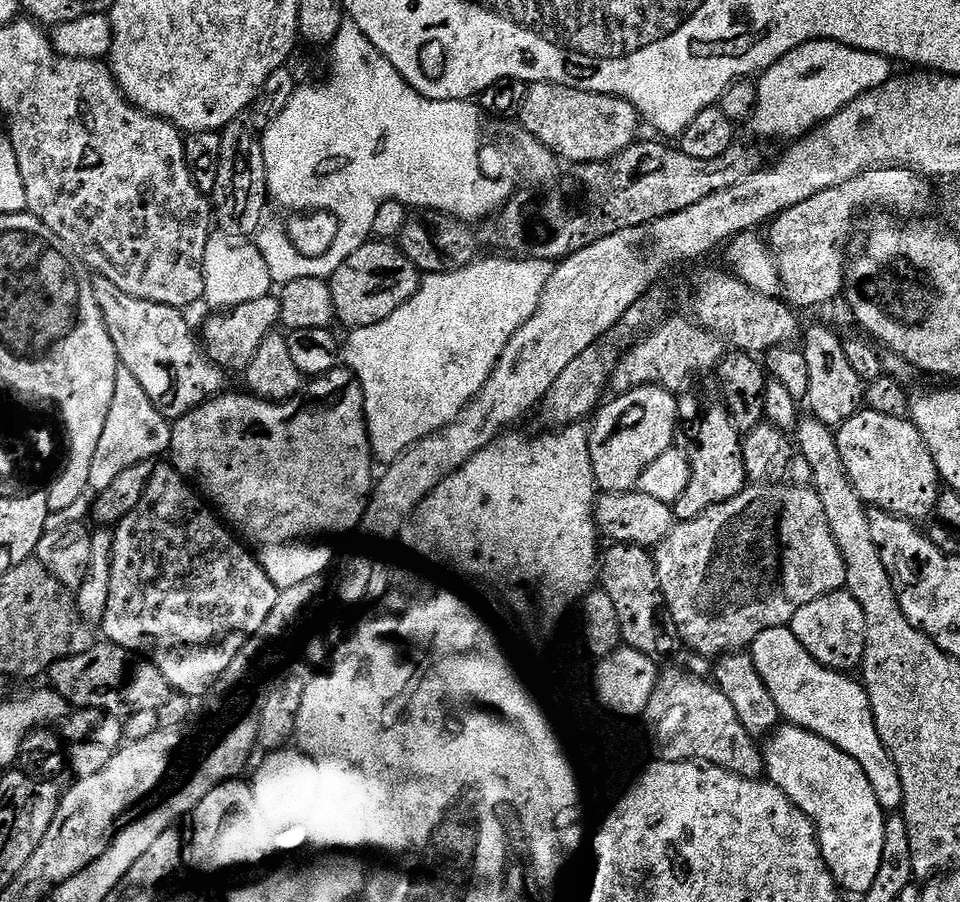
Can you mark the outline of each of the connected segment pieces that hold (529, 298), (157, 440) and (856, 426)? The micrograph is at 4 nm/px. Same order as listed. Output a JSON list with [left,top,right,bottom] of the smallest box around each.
[[346,256,553,462],[88,366,172,493],[835,410,942,518]]

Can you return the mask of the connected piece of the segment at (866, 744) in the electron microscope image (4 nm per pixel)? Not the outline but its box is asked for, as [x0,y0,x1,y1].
[762,627,904,797]

